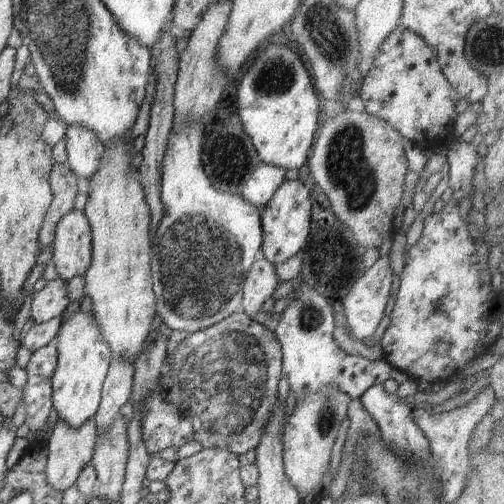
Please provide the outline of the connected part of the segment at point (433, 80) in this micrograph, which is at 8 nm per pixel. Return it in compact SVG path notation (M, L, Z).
M402 24L380 43L375 60L370 62L364 73L360 97L368 114L391 124L406 141L414 143L423 151L436 150L440 142L448 142L448 138L454 135L455 120L458 116L455 106L460 96L444 76L434 49L421 36Z

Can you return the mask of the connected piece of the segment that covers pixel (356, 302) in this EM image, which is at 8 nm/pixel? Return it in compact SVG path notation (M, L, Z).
M389 255L380 256L378 260L360 277L356 284L350 288L347 296L343 300L344 314L346 314L346 325L352 332L352 336L356 340L366 340L376 332L376 327L382 318L384 318L384 310L388 304L388 296L390 296L390 287L392 284L393 270L390 266Z

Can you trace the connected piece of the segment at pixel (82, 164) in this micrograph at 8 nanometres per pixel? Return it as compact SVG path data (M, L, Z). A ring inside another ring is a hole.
M65 124L67 165L80 178L97 173L105 146L93 130L77 124Z

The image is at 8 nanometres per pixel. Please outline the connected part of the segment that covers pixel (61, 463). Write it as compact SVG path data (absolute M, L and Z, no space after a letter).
M90 417L83 425L74 428L66 421L58 418L52 428L52 434L44 442L47 450L46 480L53 489L63 493L72 484L75 484L80 471L91 464L96 439L99 435L95 417Z

